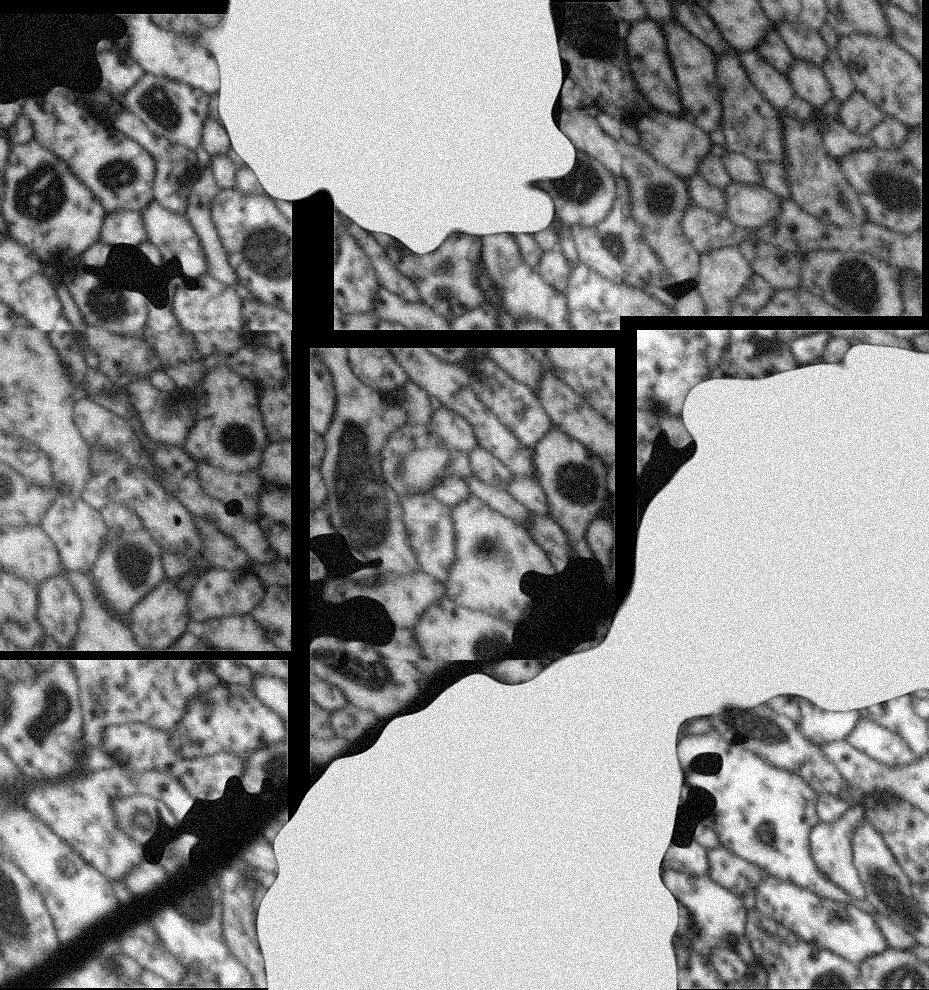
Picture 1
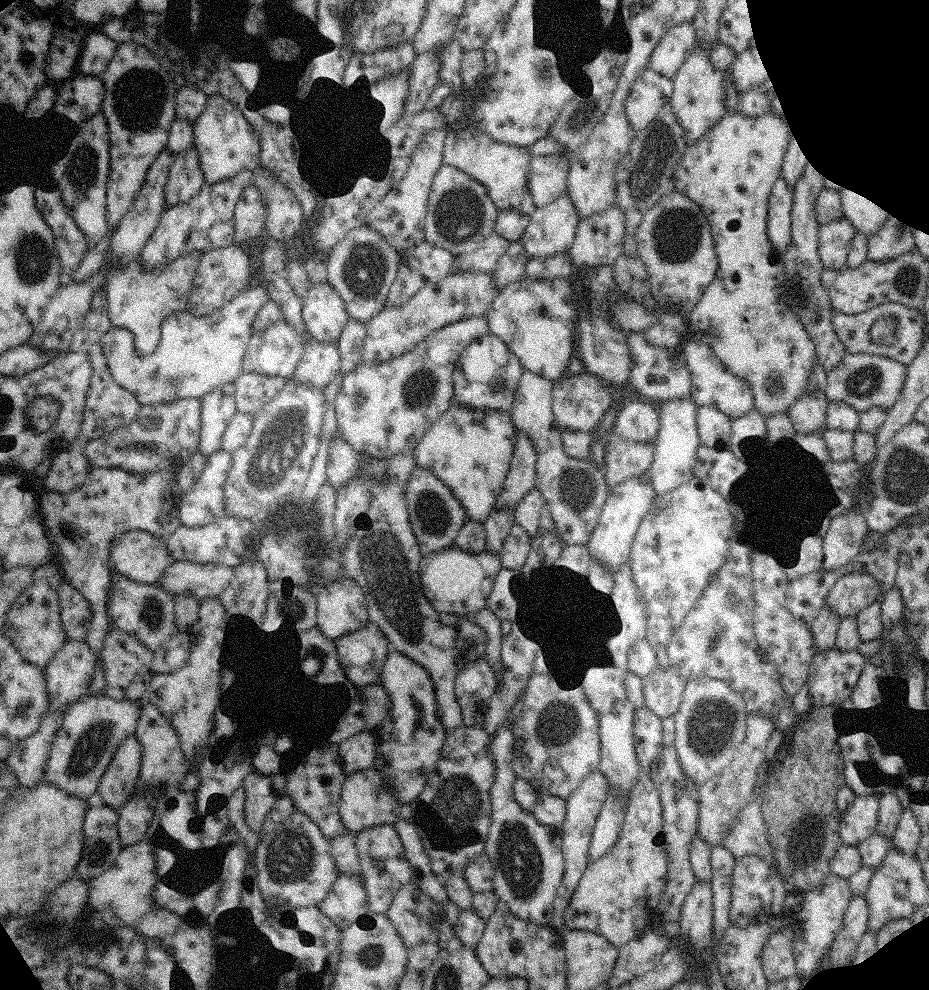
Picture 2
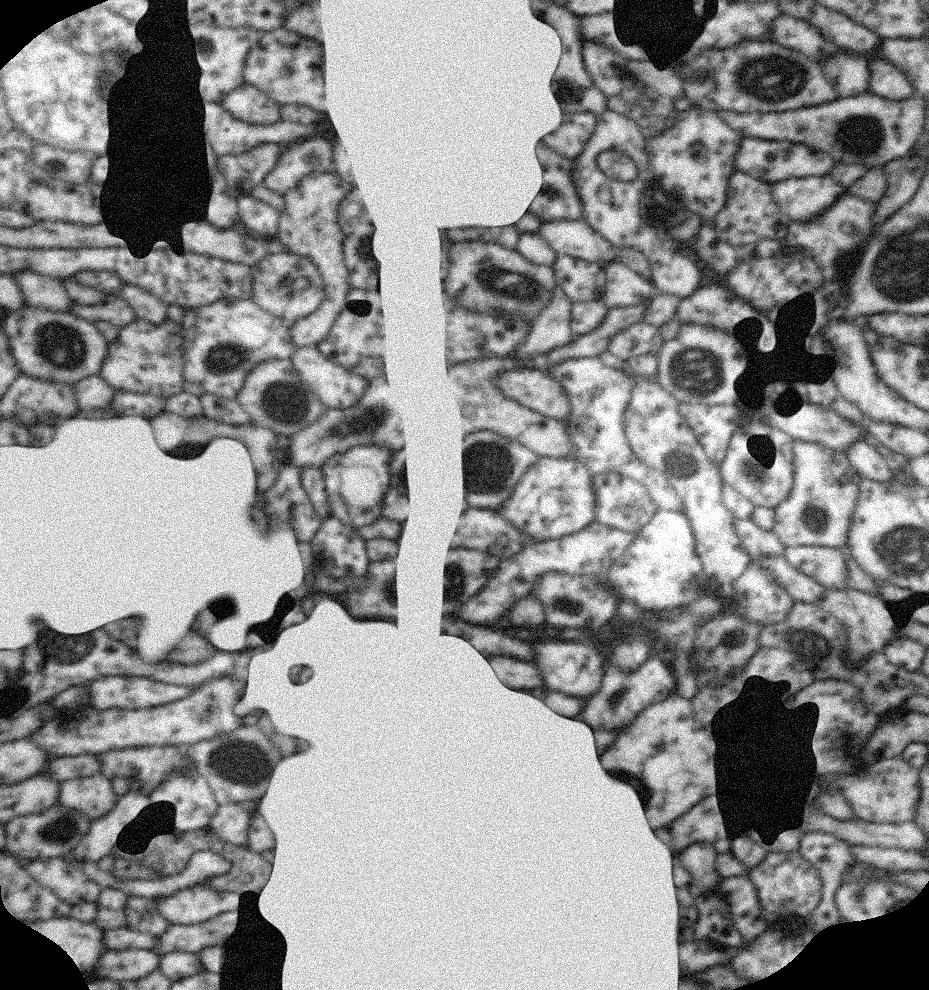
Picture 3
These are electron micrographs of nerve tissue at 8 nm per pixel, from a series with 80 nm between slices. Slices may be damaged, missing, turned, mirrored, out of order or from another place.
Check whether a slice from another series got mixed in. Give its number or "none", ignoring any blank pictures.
none

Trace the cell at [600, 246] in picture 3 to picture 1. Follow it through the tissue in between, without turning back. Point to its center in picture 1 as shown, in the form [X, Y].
[275, 695]

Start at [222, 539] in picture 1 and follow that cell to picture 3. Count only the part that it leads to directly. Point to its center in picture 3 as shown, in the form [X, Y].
[288, 285]

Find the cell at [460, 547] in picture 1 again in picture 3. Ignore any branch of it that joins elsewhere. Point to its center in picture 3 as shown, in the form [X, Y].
[555, 496]

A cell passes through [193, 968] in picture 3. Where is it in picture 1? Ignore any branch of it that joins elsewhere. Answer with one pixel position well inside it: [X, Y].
[693, 18]

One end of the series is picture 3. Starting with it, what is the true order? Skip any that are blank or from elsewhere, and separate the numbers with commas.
3, 2, 1

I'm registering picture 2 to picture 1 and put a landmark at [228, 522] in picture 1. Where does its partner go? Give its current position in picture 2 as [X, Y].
[262, 598]

